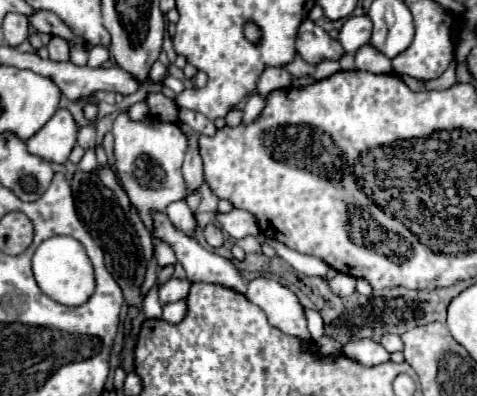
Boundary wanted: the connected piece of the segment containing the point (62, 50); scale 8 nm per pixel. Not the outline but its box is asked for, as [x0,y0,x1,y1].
[46,36,70,60]

